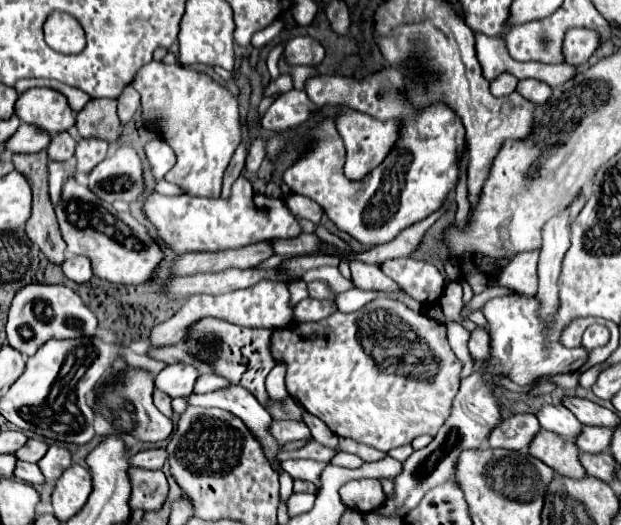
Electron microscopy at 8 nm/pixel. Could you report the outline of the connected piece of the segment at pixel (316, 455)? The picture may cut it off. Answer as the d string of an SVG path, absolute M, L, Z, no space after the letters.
M312 438L302 448L290 450L290 452L280 452L278 456L280 456L280 460L286 460L286 458L310 458L310 460L318 460L318 462L330 462L334 454L336 454L334 450L322 446L320 442L316 442Z

